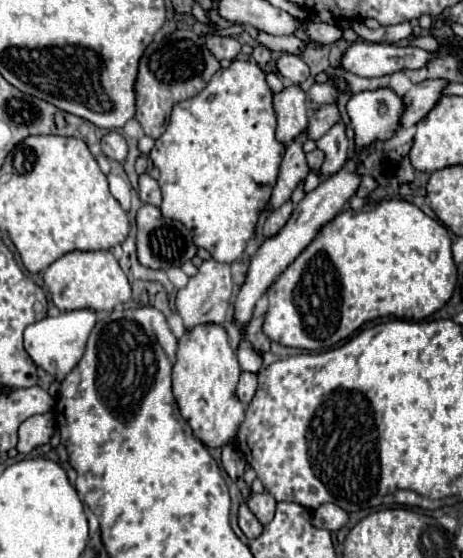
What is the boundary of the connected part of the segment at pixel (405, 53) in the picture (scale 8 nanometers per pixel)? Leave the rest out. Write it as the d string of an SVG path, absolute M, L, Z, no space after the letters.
M355 41L341 55L341 69L359 77L383 77L403 69L423 69L437 53L417 47Z

